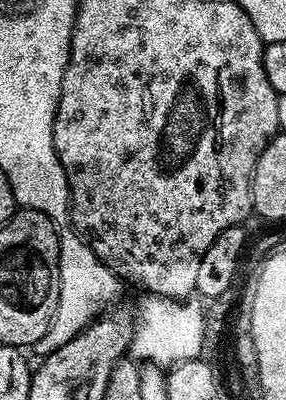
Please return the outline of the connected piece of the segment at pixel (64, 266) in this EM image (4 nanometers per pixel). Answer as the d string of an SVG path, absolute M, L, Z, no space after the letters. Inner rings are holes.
M62 231L61 257L59 258L59 302L53 315L51 326L47 326L47 334L39 338L39 342L31 345L38 357L50 356L55 350L67 346L71 338L75 338L94 320L98 319L117 300L123 289L122 281L91 250L91 246L81 239L76 231ZM105 308L105 309L104 309Z

